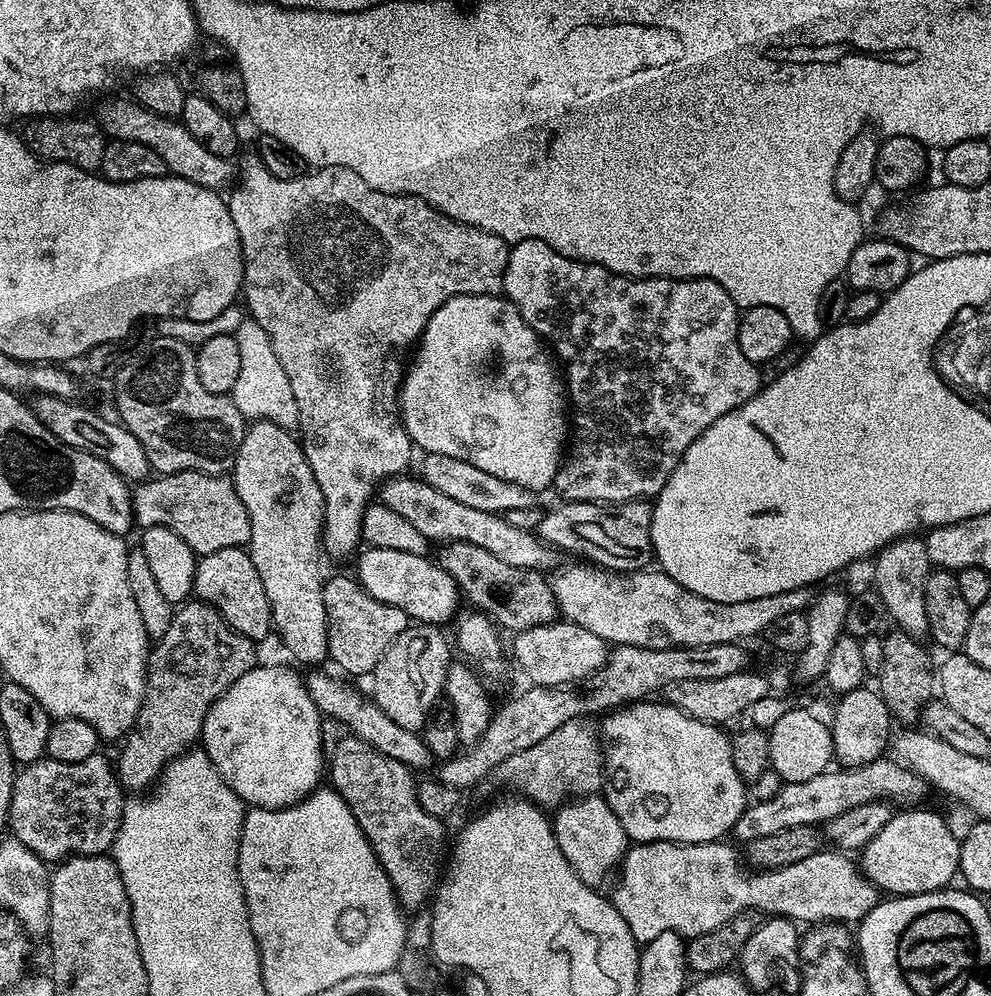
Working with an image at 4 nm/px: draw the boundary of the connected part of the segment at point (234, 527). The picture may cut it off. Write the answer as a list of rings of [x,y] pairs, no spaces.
[[[174,472],[137,483],[132,494],[132,515],[141,529],[154,526],[169,528],[174,534],[178,534],[178,538],[182,538],[182,542],[186,542],[186,546],[190,546],[190,550],[196,553],[197,557],[214,554],[223,548],[244,548],[252,538],[246,506],[242,506],[242,498],[238,498],[231,479],[224,474]]]

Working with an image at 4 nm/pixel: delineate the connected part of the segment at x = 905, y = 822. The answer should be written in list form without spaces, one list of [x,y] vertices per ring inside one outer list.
[[[918,809],[897,811],[859,853],[860,871],[881,893],[917,896],[923,892],[941,891],[955,881],[952,879],[957,879],[961,841],[942,819]]]

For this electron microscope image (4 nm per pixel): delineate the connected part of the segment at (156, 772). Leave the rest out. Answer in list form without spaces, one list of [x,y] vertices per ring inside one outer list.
[[[188,602],[179,609],[180,612],[172,621],[168,624],[168,629],[164,632],[164,637],[160,641],[155,641],[154,647],[151,649],[150,655],[148,657],[148,686],[144,689],[144,705],[140,707],[140,713],[138,718],[134,722],[134,726],[129,730],[127,736],[124,737],[122,743],[119,745],[120,757],[115,757],[114,767],[119,775],[120,783],[125,789],[131,790],[131,788],[144,788],[149,784],[149,786],[155,785],[159,781],[161,772],[168,767],[168,763],[171,760],[176,759],[177,756],[184,755],[185,752],[189,751],[193,747],[192,744],[201,739],[202,733],[204,731],[204,719],[208,713],[208,709],[212,707],[212,703],[220,699],[220,695],[226,691],[232,683],[236,680],[242,678],[242,674],[246,674],[251,670],[251,668],[257,667],[258,660],[256,660],[256,648],[257,645],[251,640],[247,640],[242,634],[238,634],[230,625],[225,624],[221,620],[220,615],[210,607],[209,604],[203,602]]]

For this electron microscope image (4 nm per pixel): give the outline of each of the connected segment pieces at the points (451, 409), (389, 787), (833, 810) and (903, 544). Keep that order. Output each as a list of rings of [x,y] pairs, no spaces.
[[[503,295],[498,296],[455,296],[450,298],[436,311],[424,327],[424,333],[420,335],[418,347],[415,349],[416,361],[407,365],[398,397],[398,411],[400,422],[403,424],[406,434],[412,439],[417,449],[424,448],[425,453],[441,452],[450,454],[450,458],[462,458],[478,470],[486,470],[486,474],[494,474],[494,478],[504,478],[506,482],[512,482],[523,488],[539,490],[553,483],[556,472],[562,463],[562,453],[566,448],[566,432],[564,436],[564,408],[566,412],[566,392],[562,387],[561,377],[552,369],[553,357],[546,351],[541,337],[522,318],[522,314],[512,305],[512,301]]]
[[[348,734],[345,735],[345,737],[345,740],[342,741],[341,744],[333,750],[333,752],[332,749],[330,752],[330,776],[332,772],[332,780],[330,780],[331,787],[335,788],[337,794],[344,799],[346,806],[350,806],[350,810],[354,814],[354,818],[358,822],[358,826],[366,834],[366,838],[370,842],[370,846],[378,858],[378,862],[382,866],[382,870],[386,870],[386,874],[392,883],[392,888],[396,891],[396,898],[400,901],[401,908],[411,910],[411,908],[422,907],[424,903],[425,907],[425,905],[433,899],[434,893],[442,880],[442,864],[440,868],[440,855],[442,855],[443,852],[446,852],[446,844],[444,848],[444,828],[440,825],[443,824],[441,817],[431,816],[430,814],[426,814],[426,810],[422,810],[422,806],[416,797],[417,781],[415,779],[412,780],[412,776],[414,776],[413,769],[407,768],[405,764],[398,762],[394,758],[390,758],[386,754],[382,754],[374,746],[370,746],[364,740],[359,740],[357,736]]]
[[[881,758],[869,764],[859,764],[856,768],[840,766],[837,769],[837,772],[829,770],[818,774],[814,778],[809,778],[807,782],[784,784],[778,790],[778,794],[774,794],[774,798],[749,803],[744,813],[738,818],[734,836],[737,836],[741,842],[747,842],[754,838],[766,838],[770,834],[778,834],[778,830],[790,830],[790,826],[810,826],[811,824],[823,826],[829,820],[838,818],[838,814],[846,814],[846,810],[854,810],[854,806],[862,806],[862,802],[874,802],[875,800],[897,802],[896,800],[901,800],[904,803],[901,805],[912,806],[916,804],[915,800],[922,799],[927,792],[930,792],[930,786],[921,776],[916,776],[913,772],[900,768],[888,758]]]
[[[918,536],[900,537],[880,549],[875,555],[875,560],[872,586],[885,604],[887,617],[896,622],[895,627],[899,631],[919,640],[925,639],[929,630],[925,606],[925,584],[932,571],[932,565],[923,539]]]

